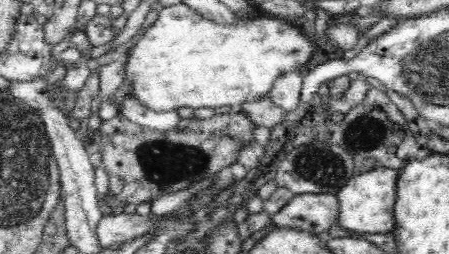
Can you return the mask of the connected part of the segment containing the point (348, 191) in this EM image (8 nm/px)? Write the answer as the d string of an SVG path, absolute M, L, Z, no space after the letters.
M381 167L363 172L360 176L354 176L349 182L347 181L341 188L341 194L338 194L341 214L337 218L337 224L353 232L375 234L393 231L394 208L397 200L396 182L399 175L400 170Z

